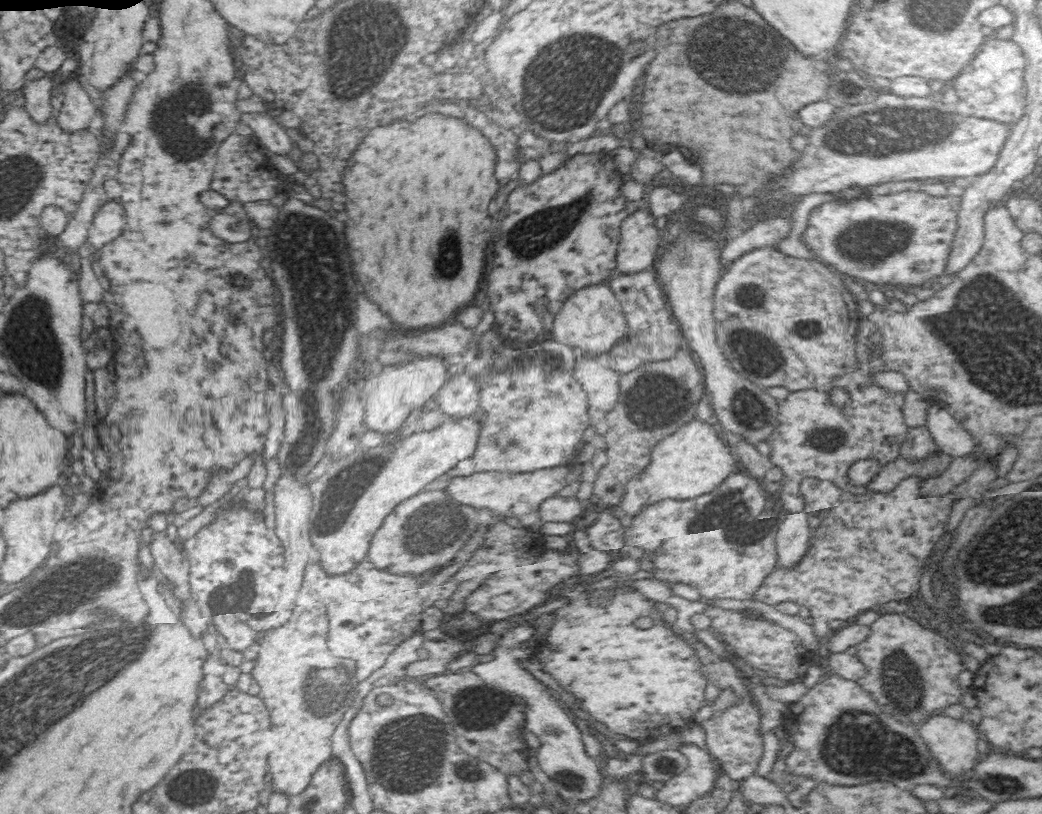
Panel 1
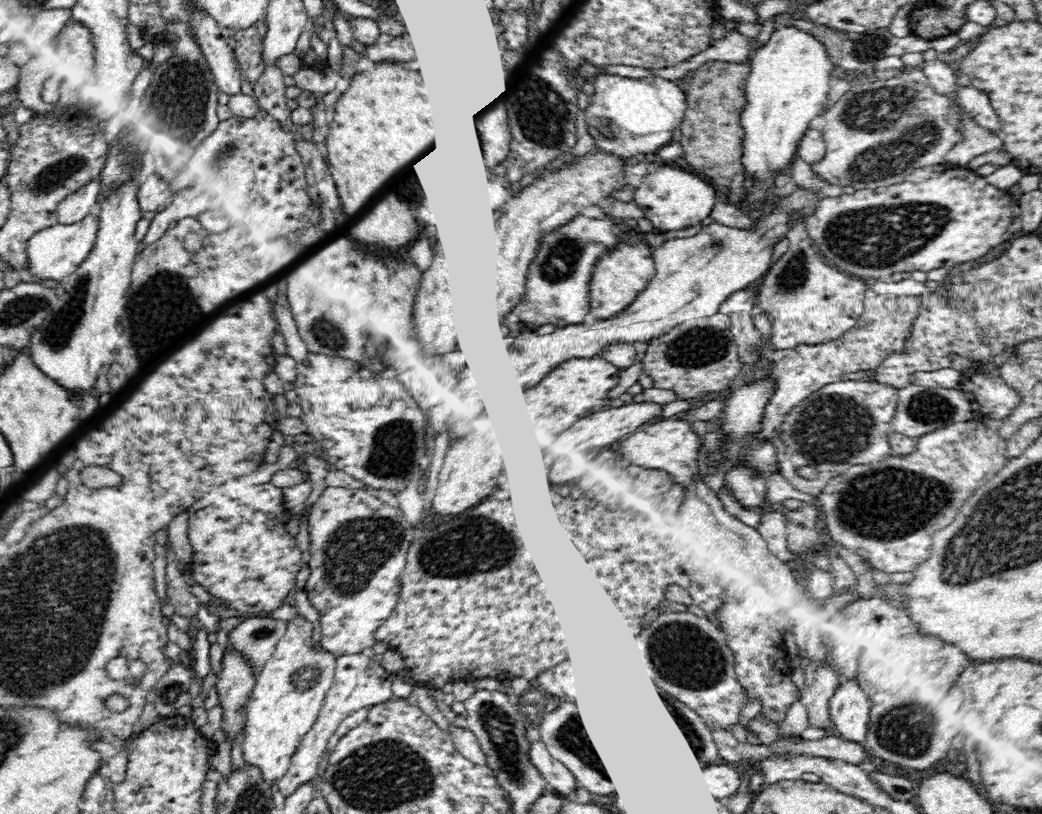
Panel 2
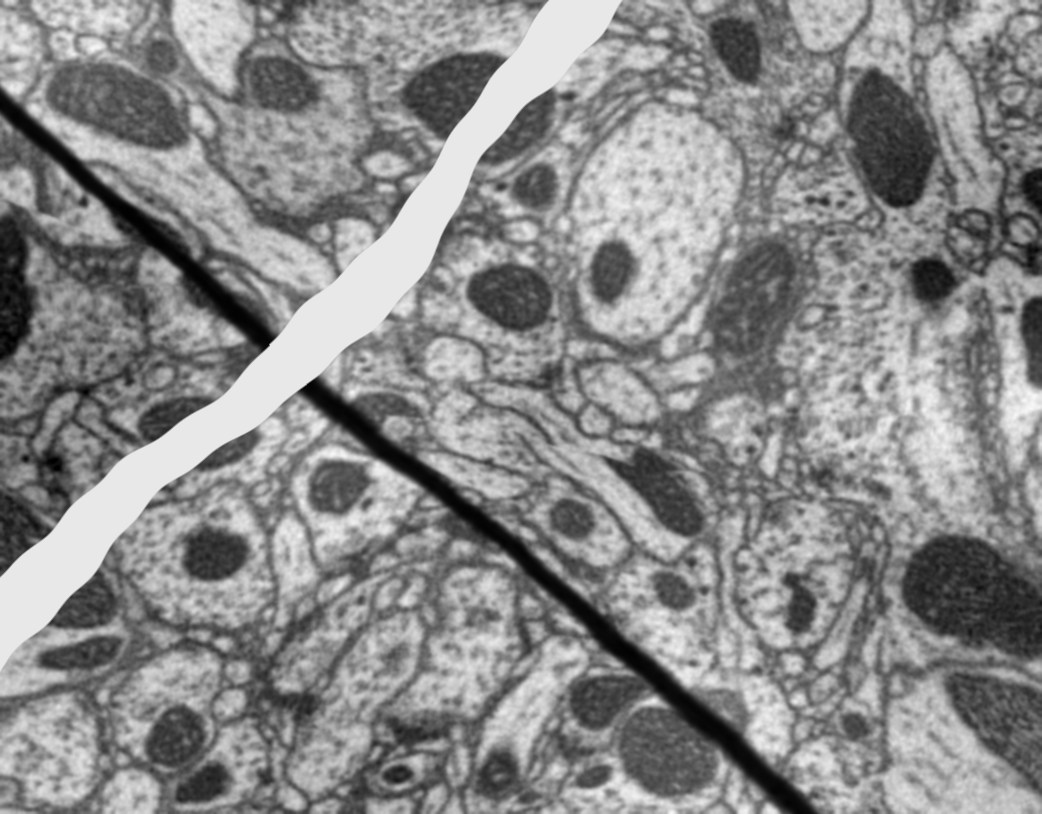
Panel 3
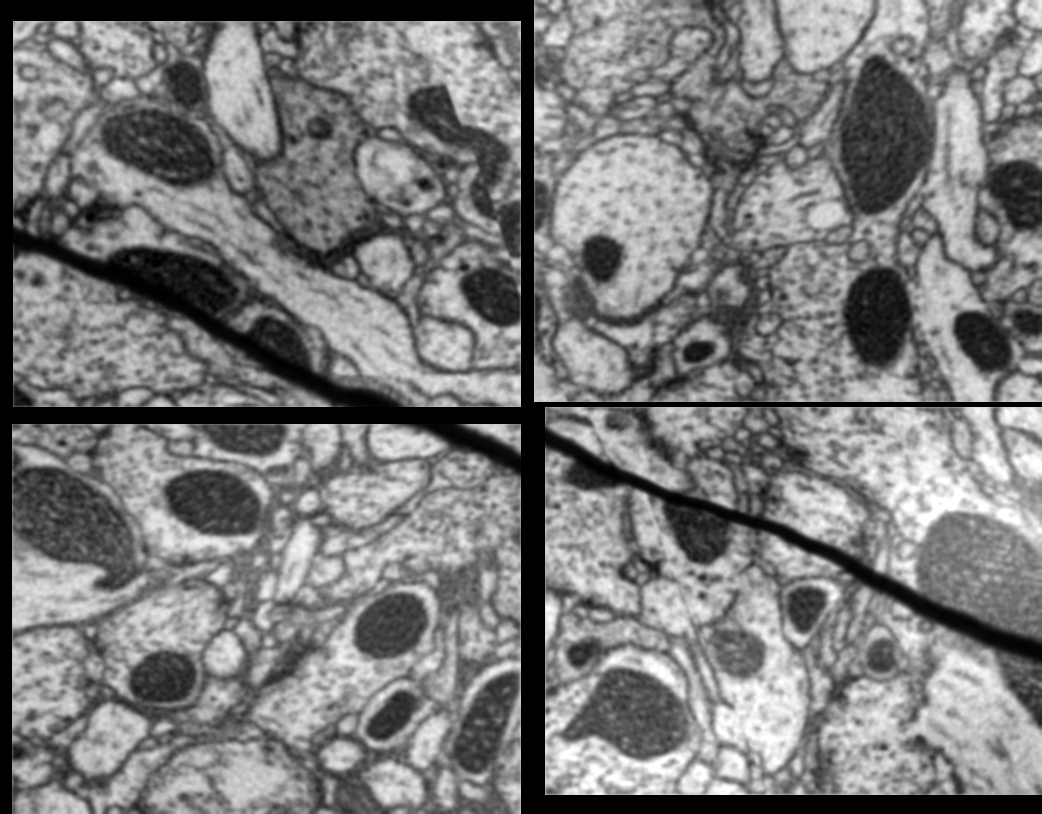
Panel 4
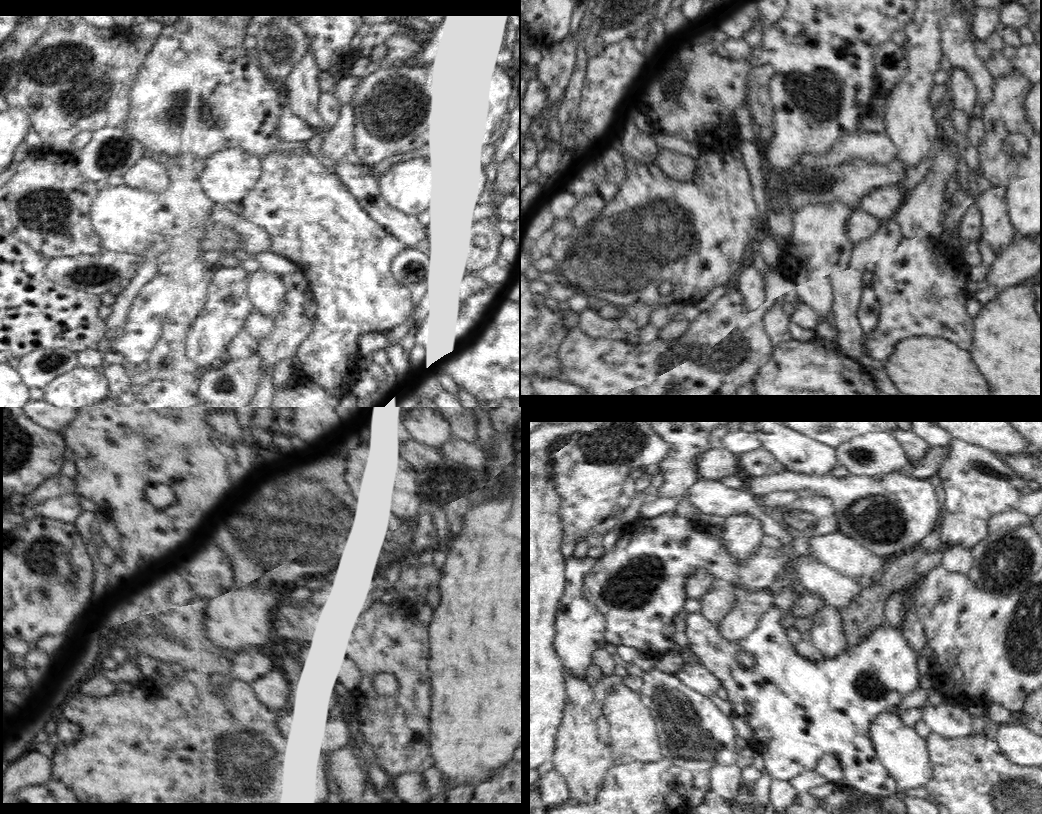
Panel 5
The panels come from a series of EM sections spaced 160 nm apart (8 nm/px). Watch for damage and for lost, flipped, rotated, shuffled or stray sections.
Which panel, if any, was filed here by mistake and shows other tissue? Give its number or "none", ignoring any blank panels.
5

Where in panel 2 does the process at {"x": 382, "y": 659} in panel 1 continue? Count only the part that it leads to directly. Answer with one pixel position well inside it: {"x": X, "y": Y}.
{"x": 360, "y": 553}

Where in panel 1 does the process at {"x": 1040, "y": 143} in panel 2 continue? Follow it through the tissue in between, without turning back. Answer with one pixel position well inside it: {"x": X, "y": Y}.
{"x": 994, "y": 88}

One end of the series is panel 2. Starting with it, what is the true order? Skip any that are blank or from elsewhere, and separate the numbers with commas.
2, 4, 3, 1

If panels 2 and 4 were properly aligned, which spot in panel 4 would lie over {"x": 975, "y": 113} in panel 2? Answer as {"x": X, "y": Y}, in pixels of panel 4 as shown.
{"x": 81, "y": 140}

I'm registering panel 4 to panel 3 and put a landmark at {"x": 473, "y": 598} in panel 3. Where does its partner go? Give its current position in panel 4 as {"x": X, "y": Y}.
{"x": 464, "y": 581}

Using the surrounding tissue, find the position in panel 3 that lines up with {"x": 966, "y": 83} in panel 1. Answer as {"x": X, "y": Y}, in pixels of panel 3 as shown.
{"x": 31, "y": 46}

